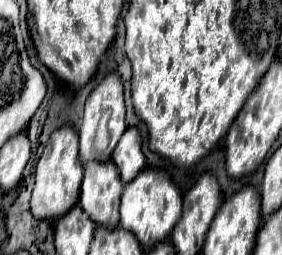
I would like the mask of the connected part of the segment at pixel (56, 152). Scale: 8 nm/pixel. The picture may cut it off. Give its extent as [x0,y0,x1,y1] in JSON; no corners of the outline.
[31,126,83,222]

